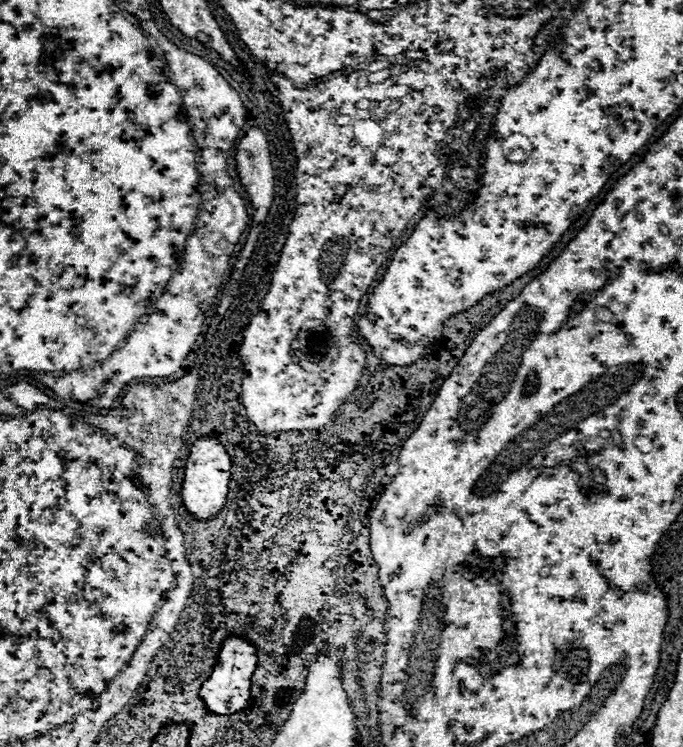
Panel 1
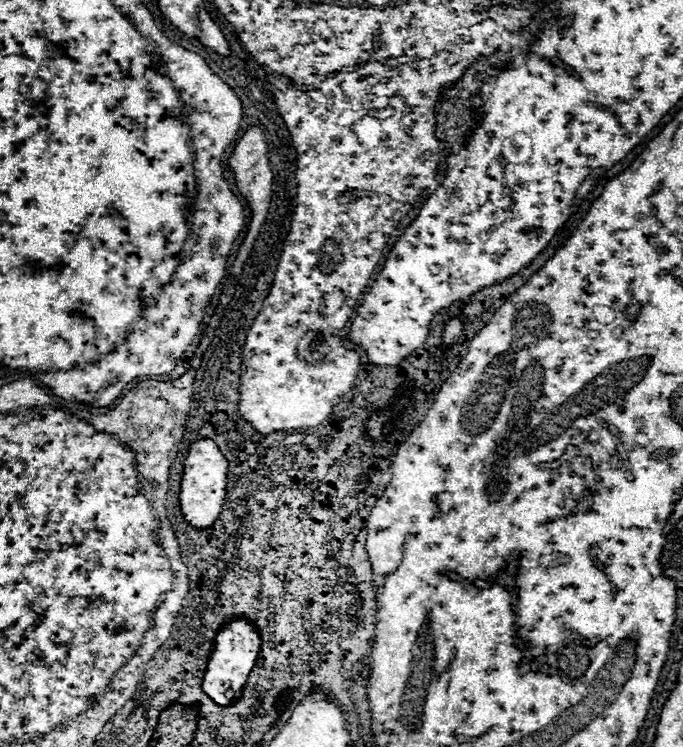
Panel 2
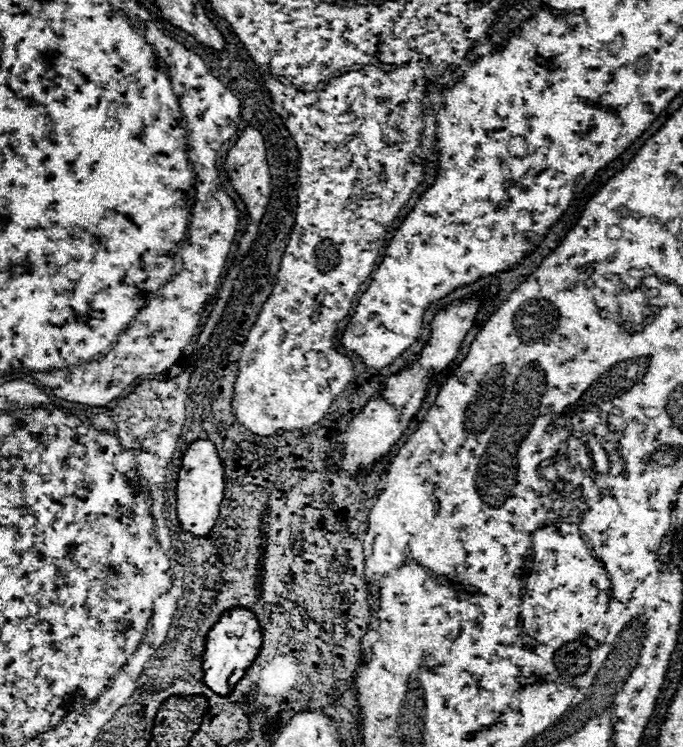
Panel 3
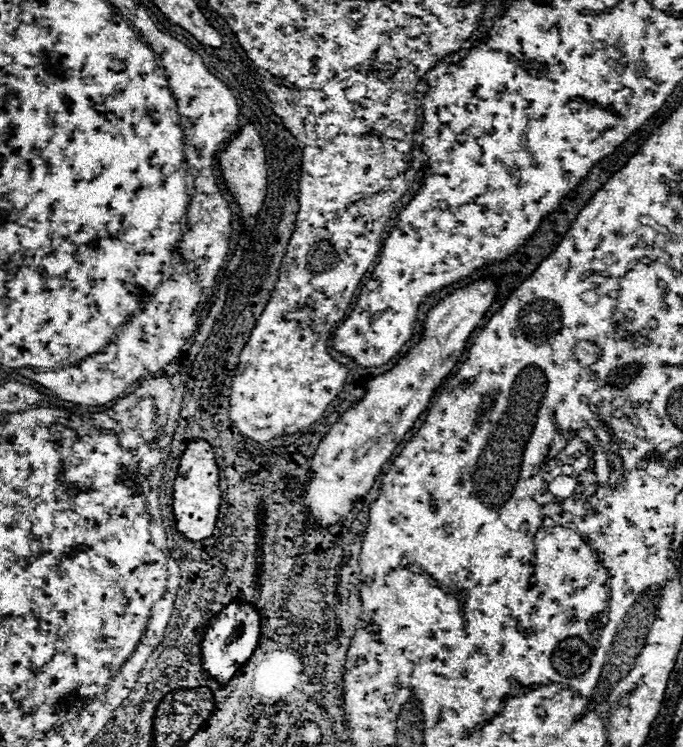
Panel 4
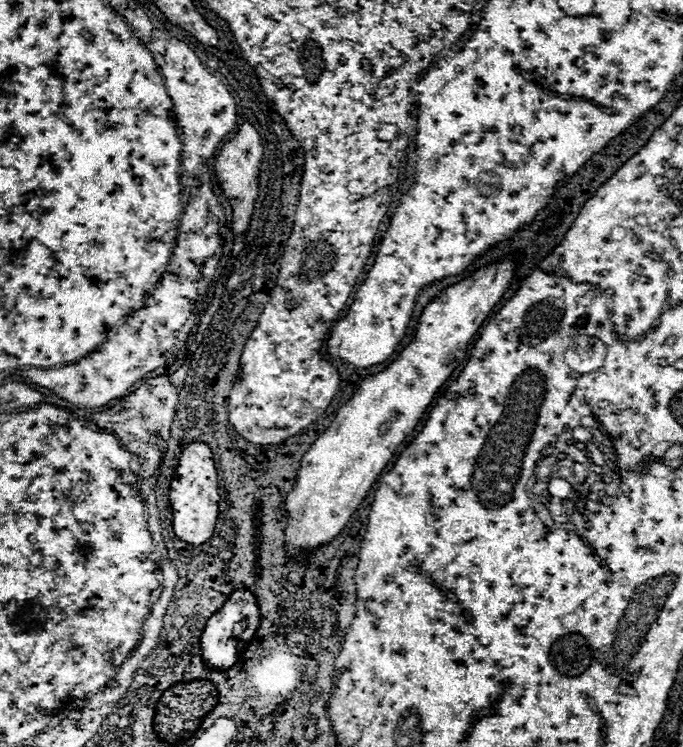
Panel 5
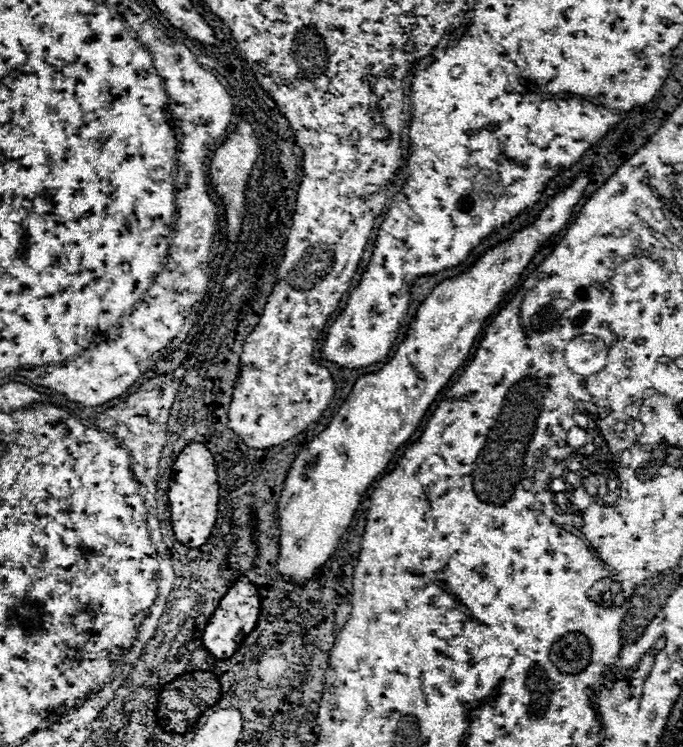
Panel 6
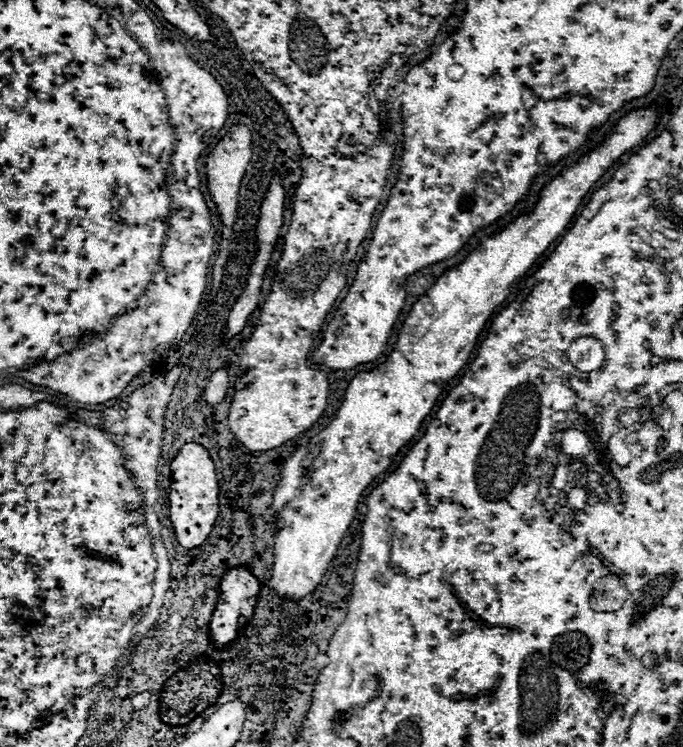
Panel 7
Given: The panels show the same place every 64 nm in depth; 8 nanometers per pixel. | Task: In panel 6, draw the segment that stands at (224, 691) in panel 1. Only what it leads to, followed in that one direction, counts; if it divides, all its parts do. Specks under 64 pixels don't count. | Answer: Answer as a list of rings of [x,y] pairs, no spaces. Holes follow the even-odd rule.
[[[238,576],[236,582],[222,596],[218,610],[214,610],[214,614],[208,620],[208,626],[202,634],[202,642],[206,650],[212,650],[212,654],[218,658],[230,658],[244,640],[244,636],[252,632],[252,628],[256,626],[258,614],[260,614],[260,598],[256,586],[246,576]]]

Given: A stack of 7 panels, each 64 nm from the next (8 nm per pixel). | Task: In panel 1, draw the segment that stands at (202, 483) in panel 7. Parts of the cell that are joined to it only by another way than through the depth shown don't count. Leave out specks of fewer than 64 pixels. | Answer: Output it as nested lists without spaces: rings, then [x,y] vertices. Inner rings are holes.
[[[206,436],[194,442],[188,462],[186,462],[186,470],[184,470],[182,498],[184,498],[186,510],[196,520],[210,520],[222,510],[226,502],[226,494],[228,494],[228,484],[230,484],[230,466],[232,466],[232,460],[216,438]]]

